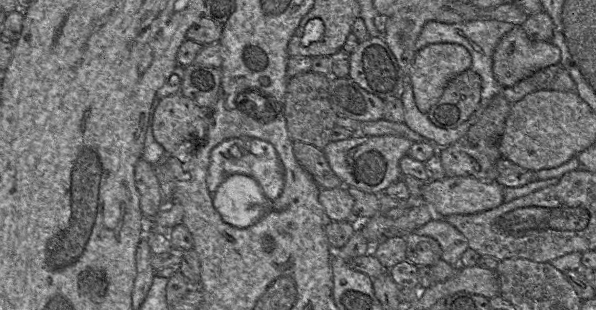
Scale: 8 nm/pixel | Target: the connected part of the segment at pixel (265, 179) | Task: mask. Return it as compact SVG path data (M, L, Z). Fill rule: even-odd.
M232 138L224 140L213 149L207 174L207 187L210 193L213 195L219 185L233 174L247 175L255 179L265 197L271 202L280 196L284 187L284 168L281 160L273 145L260 139Z

